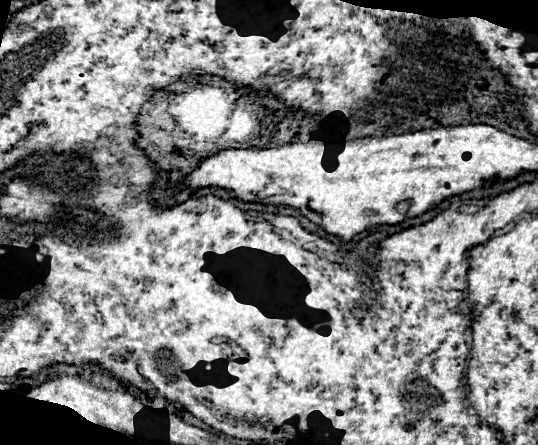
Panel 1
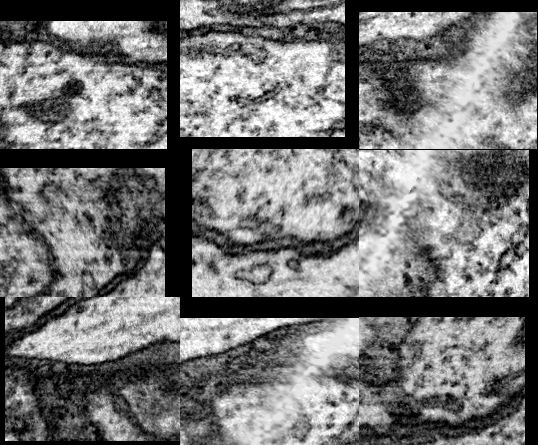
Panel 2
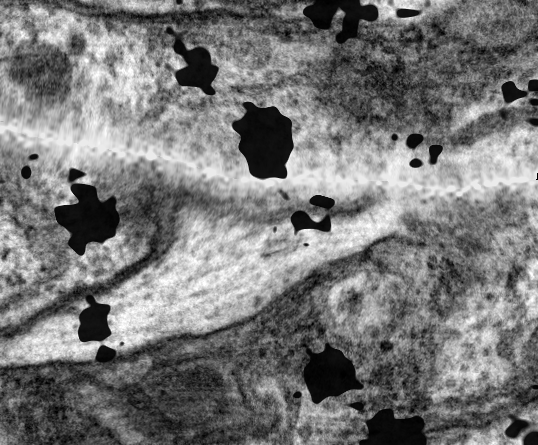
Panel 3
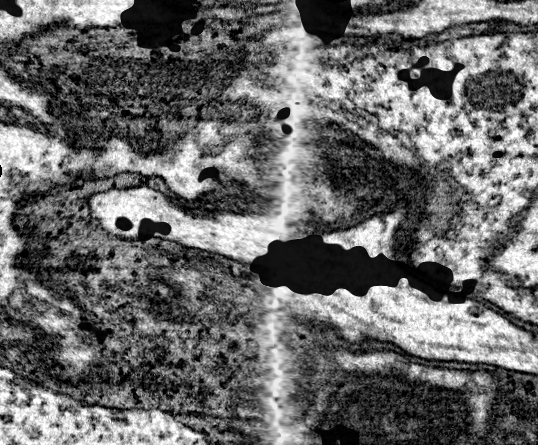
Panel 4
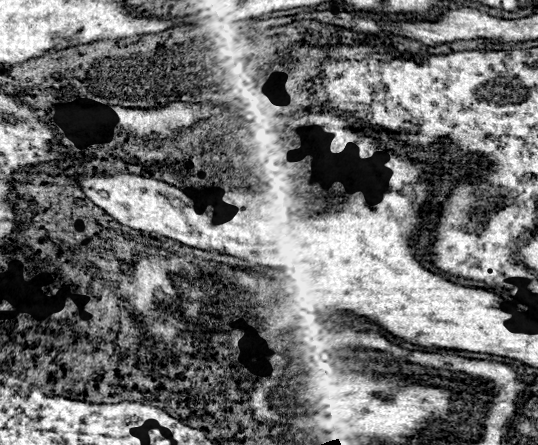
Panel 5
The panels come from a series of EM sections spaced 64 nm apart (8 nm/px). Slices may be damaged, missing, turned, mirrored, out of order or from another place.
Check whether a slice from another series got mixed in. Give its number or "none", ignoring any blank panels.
none

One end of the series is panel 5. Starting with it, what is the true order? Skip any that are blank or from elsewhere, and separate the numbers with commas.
5, 4, 3, 2, 1

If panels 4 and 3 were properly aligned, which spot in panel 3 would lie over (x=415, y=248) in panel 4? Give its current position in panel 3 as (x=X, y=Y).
(x=129, y=246)

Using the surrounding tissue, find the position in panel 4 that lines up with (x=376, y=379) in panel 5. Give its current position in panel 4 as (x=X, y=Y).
(x=400, y=395)

